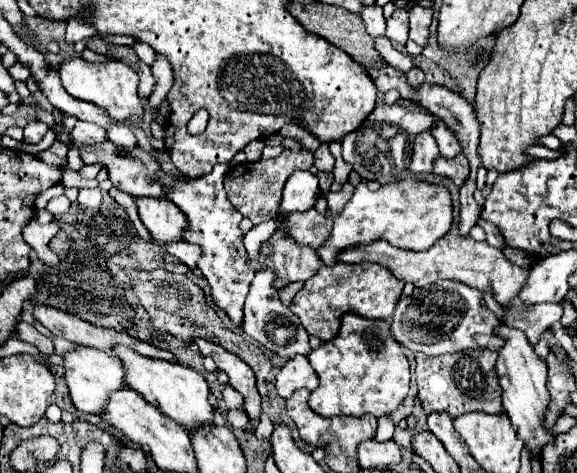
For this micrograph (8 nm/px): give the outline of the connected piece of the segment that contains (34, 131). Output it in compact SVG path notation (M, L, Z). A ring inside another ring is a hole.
M33 120L23 130L25 130L25 138L23 140L27 144L37 144L45 136L45 132L49 130L49 126L45 122L41 122L41 120Z

